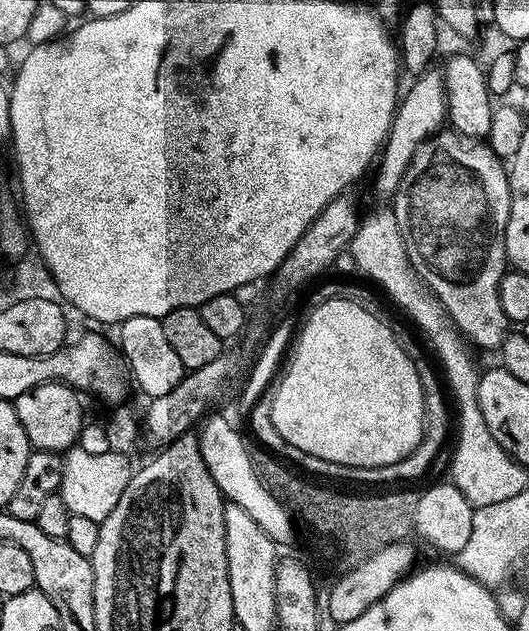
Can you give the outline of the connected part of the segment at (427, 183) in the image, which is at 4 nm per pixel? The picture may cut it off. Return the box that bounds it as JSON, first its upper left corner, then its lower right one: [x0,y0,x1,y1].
[391,131,513,350]

